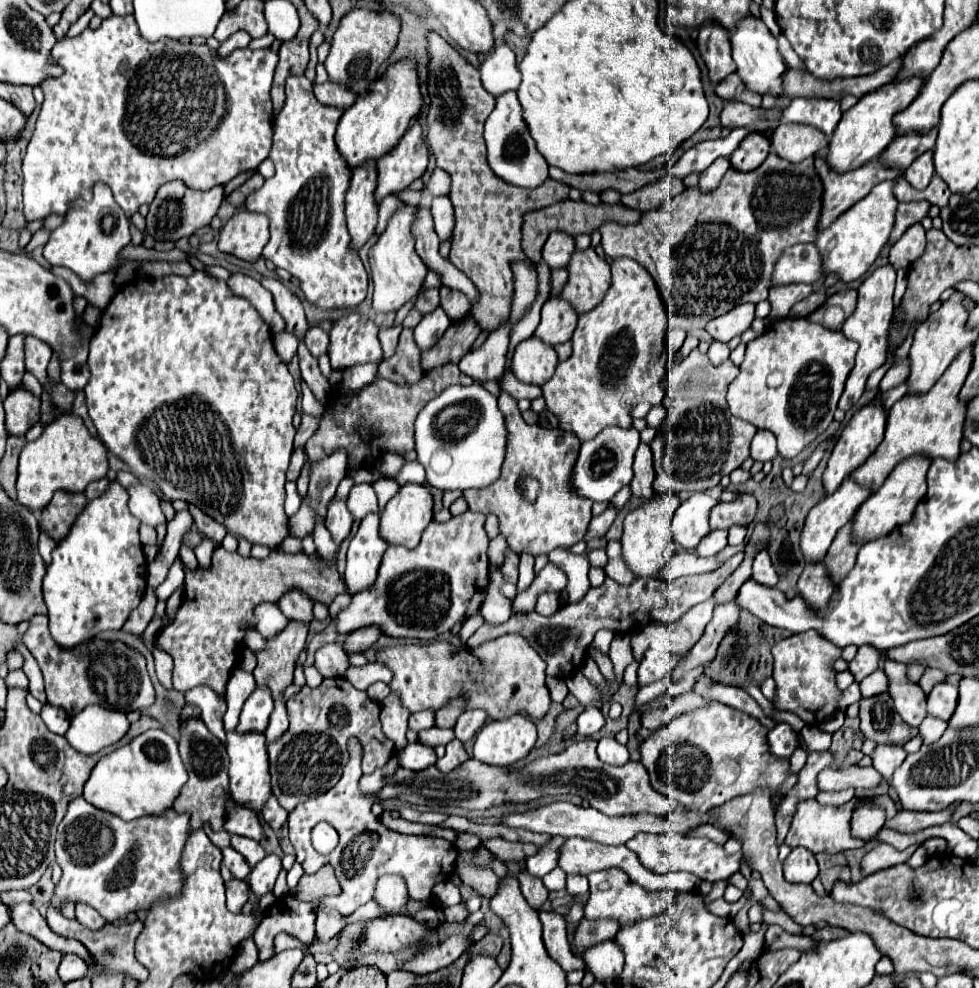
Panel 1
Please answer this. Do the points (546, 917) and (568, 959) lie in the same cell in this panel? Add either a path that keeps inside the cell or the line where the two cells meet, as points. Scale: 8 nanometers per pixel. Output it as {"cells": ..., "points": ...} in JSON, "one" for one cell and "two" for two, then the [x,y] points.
{"cells":"one","points":[[552,923],[561,929]]}

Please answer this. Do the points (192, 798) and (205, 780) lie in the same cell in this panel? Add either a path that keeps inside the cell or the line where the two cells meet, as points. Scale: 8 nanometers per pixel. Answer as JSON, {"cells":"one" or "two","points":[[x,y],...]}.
{"cells":"one","points":[[199,790]]}

